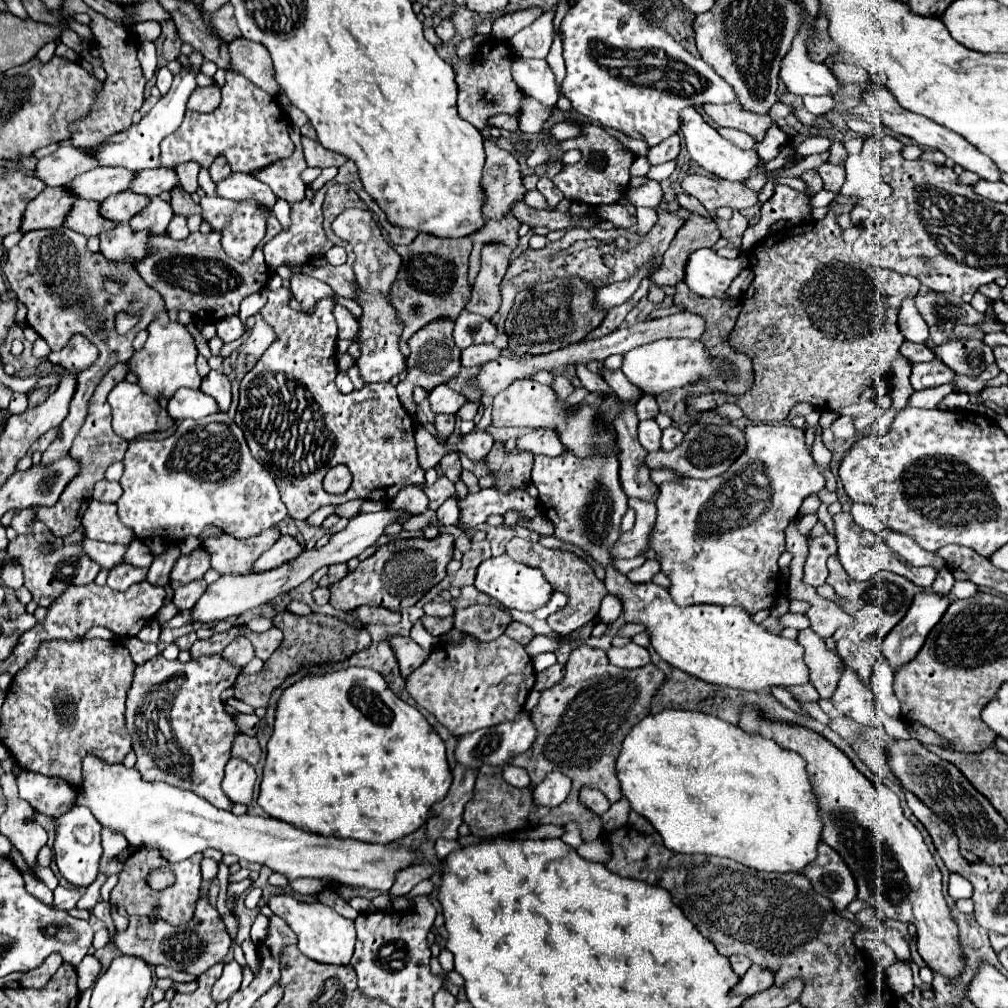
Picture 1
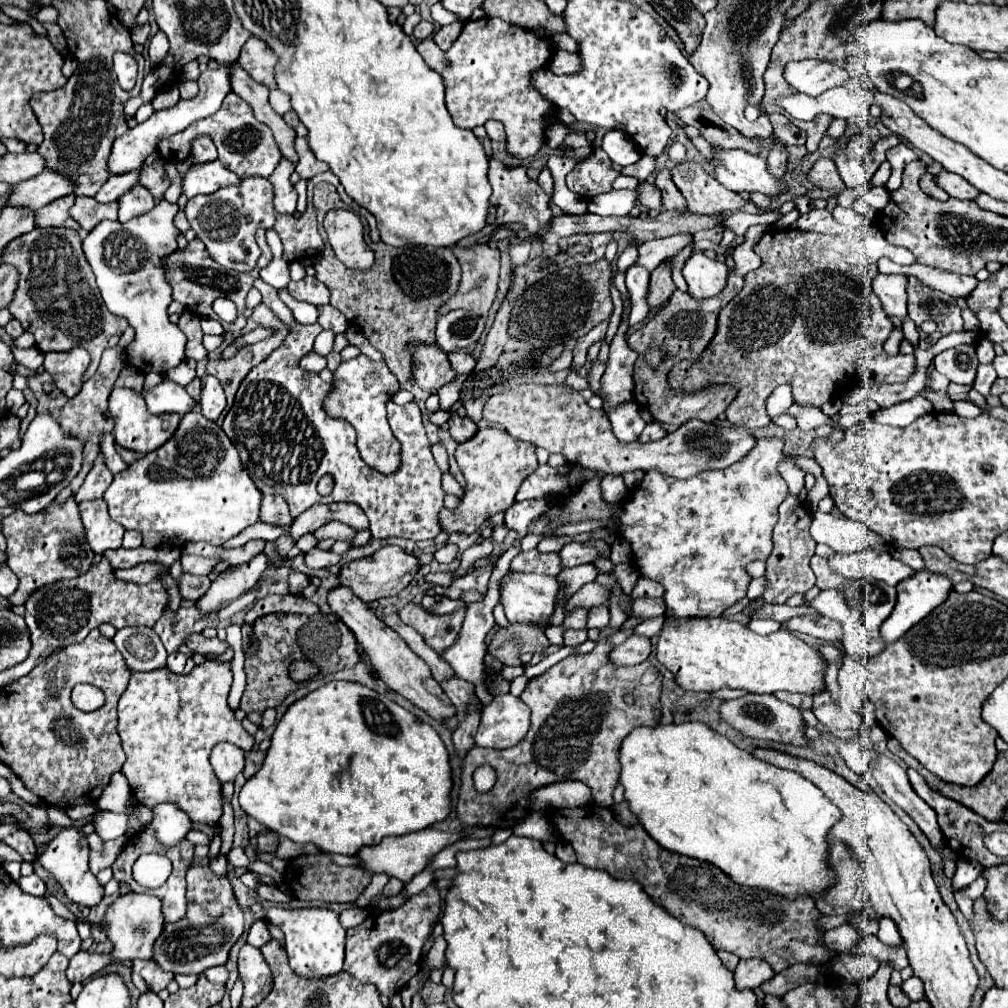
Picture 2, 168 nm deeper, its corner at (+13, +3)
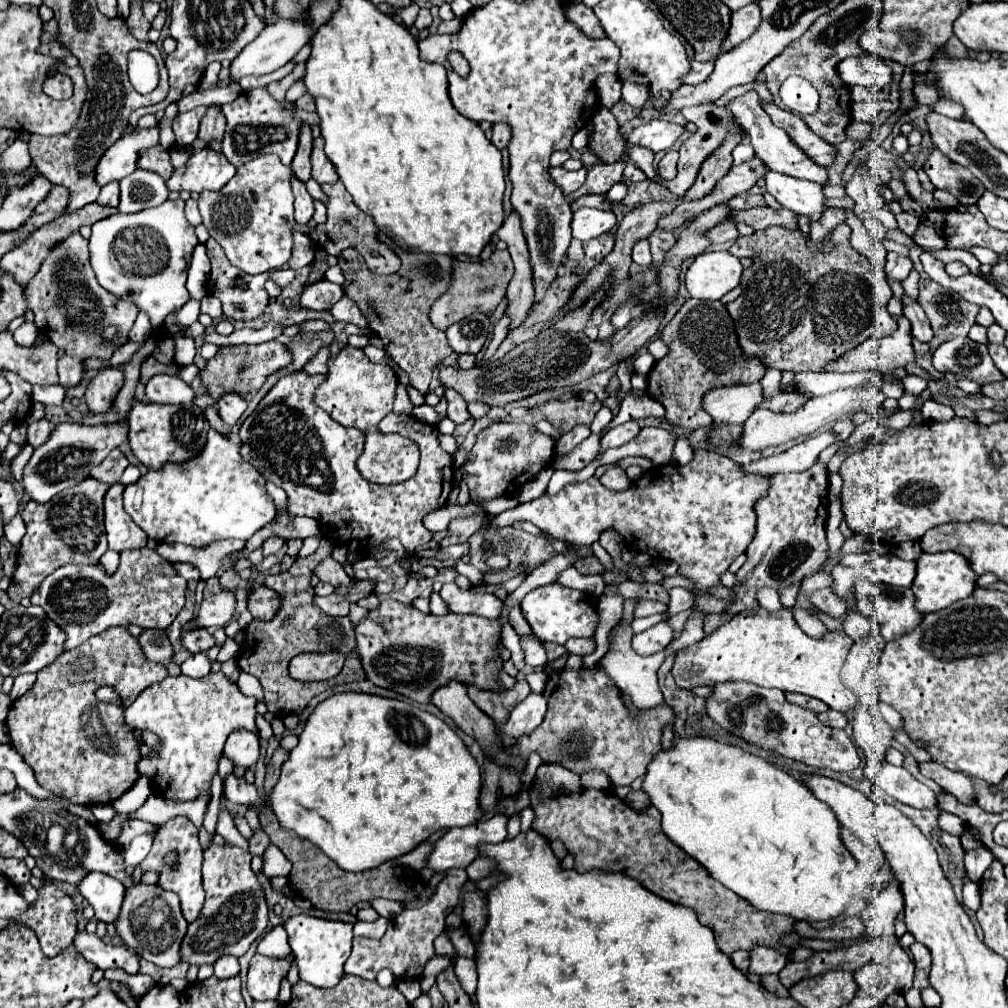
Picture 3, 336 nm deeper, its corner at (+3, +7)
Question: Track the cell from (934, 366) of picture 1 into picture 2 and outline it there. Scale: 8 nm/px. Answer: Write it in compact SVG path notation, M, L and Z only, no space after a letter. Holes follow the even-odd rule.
M882 351L866 361L866 369L872 371L878 383L906 383L914 375L914 355L888 355Z

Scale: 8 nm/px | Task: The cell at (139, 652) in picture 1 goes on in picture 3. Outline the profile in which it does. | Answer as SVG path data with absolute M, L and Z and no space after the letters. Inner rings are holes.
M144 629L138 637L138 643L148 661L164 665L168 675L180 675L180 667L172 661L174 647L164 629Z

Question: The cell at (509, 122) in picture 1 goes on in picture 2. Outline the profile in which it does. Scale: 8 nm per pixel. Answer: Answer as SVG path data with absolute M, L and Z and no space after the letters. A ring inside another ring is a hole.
M486 121L484 127L486 127L488 137L490 137L492 141L504 141L504 139L506 139L506 133L504 133L502 123L498 123L498 121Z

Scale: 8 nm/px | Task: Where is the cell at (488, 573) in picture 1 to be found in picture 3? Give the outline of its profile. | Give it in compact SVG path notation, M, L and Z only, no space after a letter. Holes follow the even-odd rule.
M550 583L530 591L530 595L526 595L522 601L522 615L540 641L552 641L560 645L564 645L570 637L592 637L598 625L598 613L590 601L586 601L580 591L568 589L560 583Z

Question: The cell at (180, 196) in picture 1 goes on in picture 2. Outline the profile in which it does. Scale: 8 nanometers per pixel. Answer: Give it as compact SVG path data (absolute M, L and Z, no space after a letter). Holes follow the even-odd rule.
M156 159L156 163L144 165L140 169L138 183L142 183L156 199L162 199L164 191L170 187L170 179L168 179L168 175L164 171L164 161Z

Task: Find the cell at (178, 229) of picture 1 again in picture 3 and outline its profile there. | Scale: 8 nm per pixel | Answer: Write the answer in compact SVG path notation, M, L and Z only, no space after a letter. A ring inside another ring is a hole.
M198 243L194 247L192 263L190 263L190 269L188 269L188 291L190 291L192 299L202 299L206 295L208 273L210 273L210 259L206 255L204 245Z

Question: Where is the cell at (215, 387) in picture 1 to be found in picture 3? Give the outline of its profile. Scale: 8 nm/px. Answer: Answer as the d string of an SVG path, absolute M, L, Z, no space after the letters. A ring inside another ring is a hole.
M232 393L222 395L216 405L218 405L218 413L220 413L222 421L228 423L228 425L236 425L238 419L242 417L244 409L246 409L244 397L242 395L232 395Z

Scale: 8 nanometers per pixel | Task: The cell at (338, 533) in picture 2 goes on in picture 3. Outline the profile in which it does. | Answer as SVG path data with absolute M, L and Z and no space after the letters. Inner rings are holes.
M266 483L266 491L270 493L270 497L274 499L274 505L276 505L276 519L272 523L268 523L268 527L262 527L260 533L256 533L256 537L252 537L244 549L240 551L234 551L230 555L226 555L222 559L222 567L224 569L226 565L238 561L238 559L246 559L252 551L256 551L264 539L268 539L270 535L278 535L282 537L284 541L290 541L290 539L306 539L306 537L322 537L320 535L320 525L314 523L314 519L308 519L308 517L298 517L298 515L290 515L288 513L288 495L286 491L282 491L280 487L276 487L274 483Z

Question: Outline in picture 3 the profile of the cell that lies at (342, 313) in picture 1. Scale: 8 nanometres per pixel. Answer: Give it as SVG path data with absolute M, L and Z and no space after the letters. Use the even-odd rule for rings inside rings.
M342 297L332 309L330 309L330 315L336 319L336 321L342 321L342 323L352 323L360 329L366 329L366 319L364 315L360 313L360 309L356 307L356 303L352 303L348 297Z

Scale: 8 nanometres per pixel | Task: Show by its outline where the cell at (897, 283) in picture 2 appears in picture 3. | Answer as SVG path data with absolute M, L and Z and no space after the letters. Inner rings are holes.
M888 253L888 261L886 261L886 275L896 279L896 281L904 281L908 277L912 269L912 261L910 257L902 257L898 253Z

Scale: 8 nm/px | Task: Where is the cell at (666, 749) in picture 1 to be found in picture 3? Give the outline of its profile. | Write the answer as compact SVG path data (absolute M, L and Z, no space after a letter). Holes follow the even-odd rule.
M674 735L672 747L662 749L648 763L642 789L662 813L662 831L668 839L702 863L716 881L748 899L756 909L804 921L826 921L838 917L844 909L863 911L870 904L867 896L874 875L886 861L878 842L863 841L862 855L858 859L852 857L840 839L840 823L836 813L828 809L828 803L816 799L802 781L766 759L708 737L684 739Z

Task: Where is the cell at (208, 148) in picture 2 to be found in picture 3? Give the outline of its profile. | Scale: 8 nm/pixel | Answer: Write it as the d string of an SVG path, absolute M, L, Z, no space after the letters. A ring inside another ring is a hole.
M212 105L212 109L208 109L208 113L204 115L202 123L200 123L200 133L198 137L208 145L212 143L212 139L216 141L222 141L224 137L224 115L218 111L218 105Z

